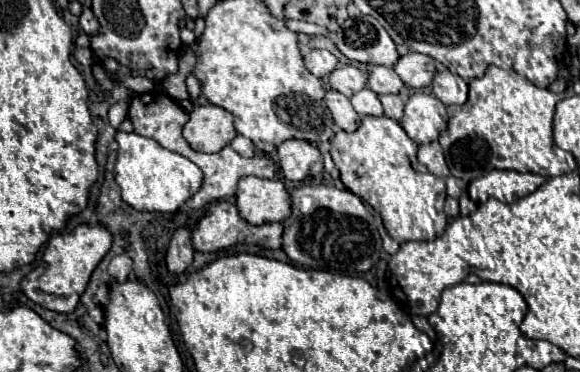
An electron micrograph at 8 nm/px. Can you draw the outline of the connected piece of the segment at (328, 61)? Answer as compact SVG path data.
M313 49L305 55L305 67L315 77L325 77L337 67L337 59L327 49Z

